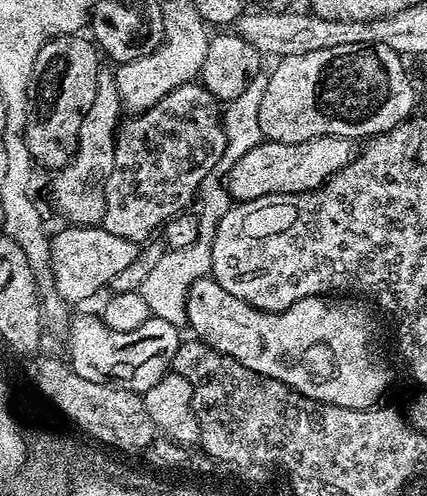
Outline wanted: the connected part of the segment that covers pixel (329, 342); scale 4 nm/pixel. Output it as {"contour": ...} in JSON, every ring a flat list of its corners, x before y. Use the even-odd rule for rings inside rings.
{"contour":[[205,278,188,291,187,327,195,339,234,358,246,370,278,378,306,398,343,408,374,408,383,401,392,372,376,345,371,314,352,300,325,294,302,298,281,312,260,312,226,294,216,280]]}

